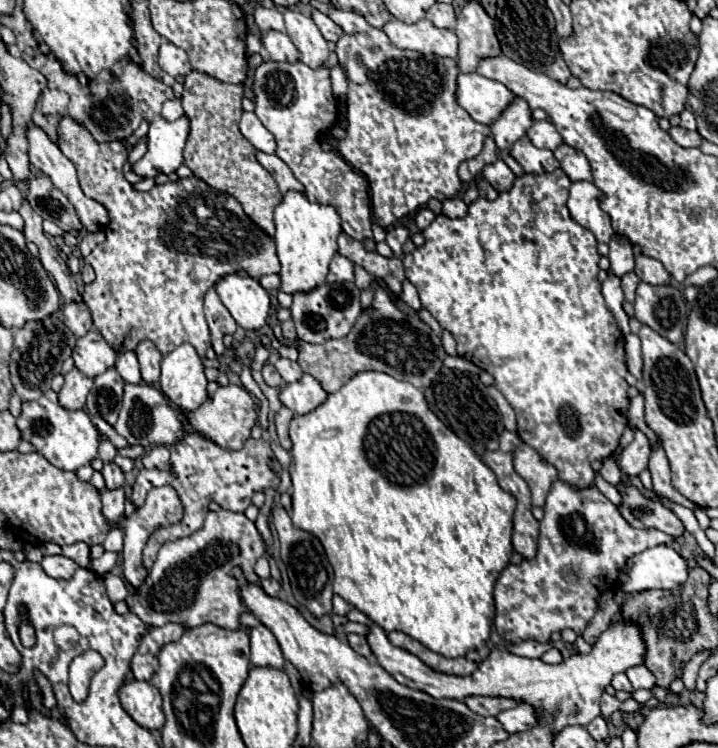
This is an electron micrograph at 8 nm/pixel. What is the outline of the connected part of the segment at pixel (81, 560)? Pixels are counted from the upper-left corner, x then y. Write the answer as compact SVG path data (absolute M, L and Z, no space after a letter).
M82 541L80 543L74 543L74 545L62 547L62 555L78 561L78 565L84 567L84 569L90 567L90 545L86 545Z

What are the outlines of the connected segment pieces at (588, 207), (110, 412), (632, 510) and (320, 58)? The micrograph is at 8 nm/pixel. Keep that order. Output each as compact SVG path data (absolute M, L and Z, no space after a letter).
M576 181L570 187L568 197L568 211L576 223L590 229L598 243L608 243L614 235L610 217L602 213L598 201L602 199L602 193L594 189L594 183L590 181Z
M114 367L94 377L94 387L90 389L86 401L88 413L92 417L102 417L110 425L114 425L122 409L122 389L124 389L124 379L118 375Z
M626 483L618 485L618 491L624 497L620 513L632 527L638 527L638 529L654 527L654 529L664 531L670 537L684 535L682 521L668 507L664 507L660 501L646 499L636 487L626 485Z
M286 9L284 11L284 23L286 33L300 51L300 61L306 63L312 69L320 69L326 65L330 49L314 21L306 15L302 15L298 9Z

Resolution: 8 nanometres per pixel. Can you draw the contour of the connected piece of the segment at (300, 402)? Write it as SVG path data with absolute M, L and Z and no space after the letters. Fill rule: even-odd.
M304 375L300 381L288 383L280 393L280 401L296 415L314 411L320 403L326 401L326 397L328 393L312 375Z

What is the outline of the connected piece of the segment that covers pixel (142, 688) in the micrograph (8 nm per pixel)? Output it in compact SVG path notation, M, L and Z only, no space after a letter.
M128 681L120 689L120 701L126 713L142 727L158 731L164 727L162 695L148 681Z

